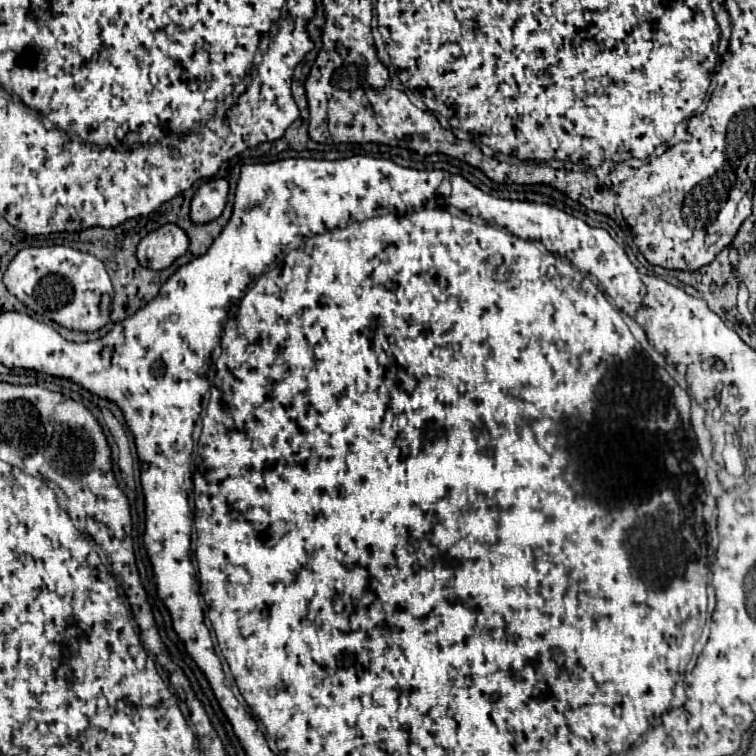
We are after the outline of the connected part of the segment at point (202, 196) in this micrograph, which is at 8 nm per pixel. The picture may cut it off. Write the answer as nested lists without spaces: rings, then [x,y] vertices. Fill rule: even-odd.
[[[212,178],[204,182],[192,198],[190,220],[194,224],[206,224],[216,220],[226,206],[226,196],[228,196],[228,182],[224,178]]]

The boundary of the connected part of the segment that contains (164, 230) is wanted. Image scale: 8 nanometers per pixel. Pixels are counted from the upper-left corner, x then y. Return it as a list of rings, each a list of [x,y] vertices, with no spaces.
[[[164,224],[140,240],[136,256],[144,268],[164,270],[186,250],[188,250],[186,232],[176,224]]]

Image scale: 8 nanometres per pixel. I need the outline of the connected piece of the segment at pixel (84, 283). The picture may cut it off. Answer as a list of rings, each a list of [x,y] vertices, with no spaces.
[[[42,246],[20,250],[4,272],[4,284],[10,294],[24,302],[36,314],[58,322],[68,330],[94,332],[110,318],[112,282],[106,266],[92,254],[68,246]]]

